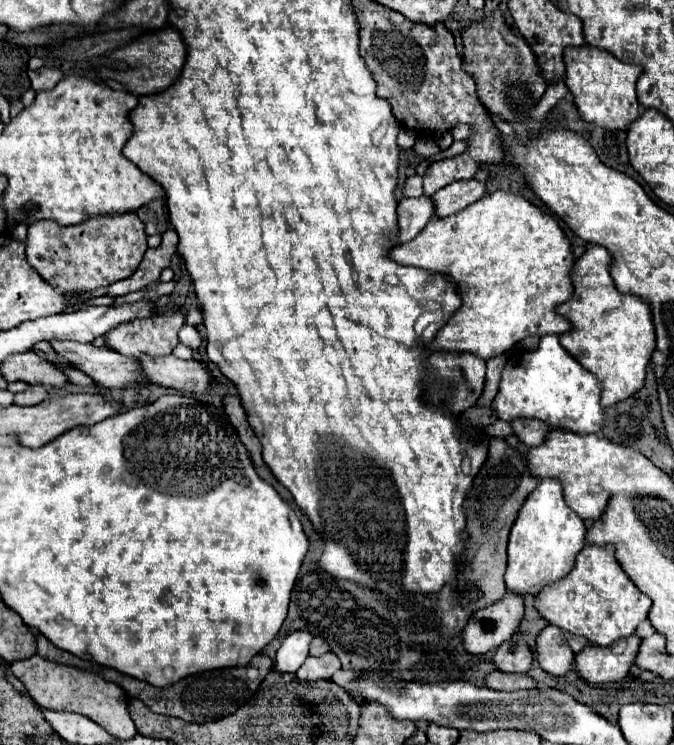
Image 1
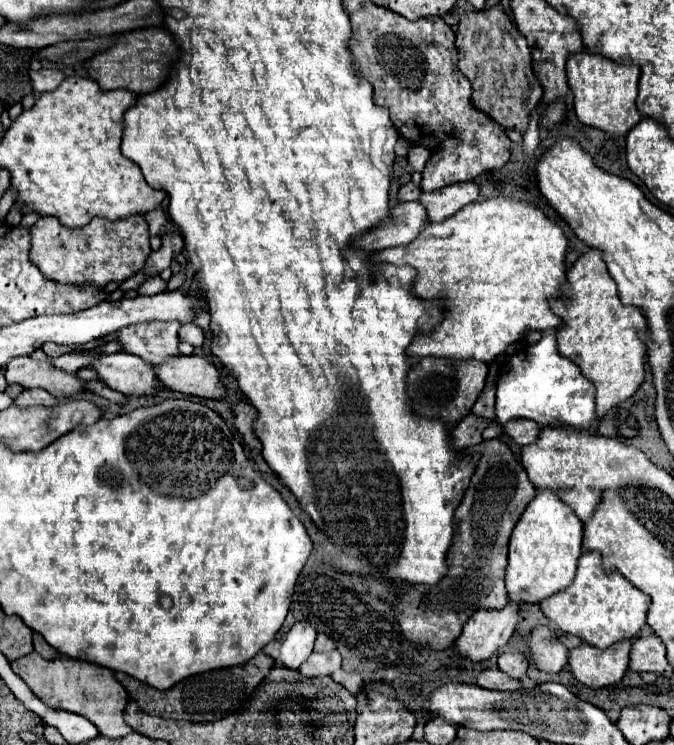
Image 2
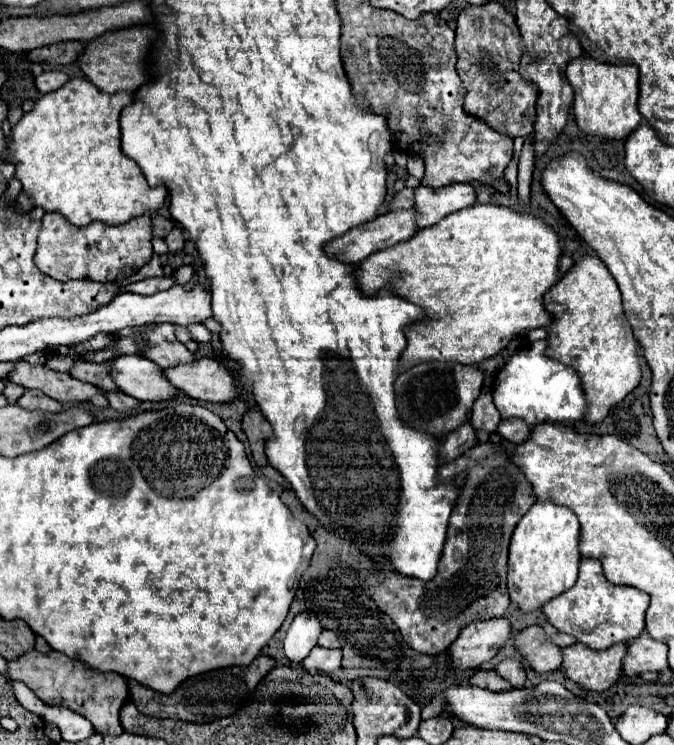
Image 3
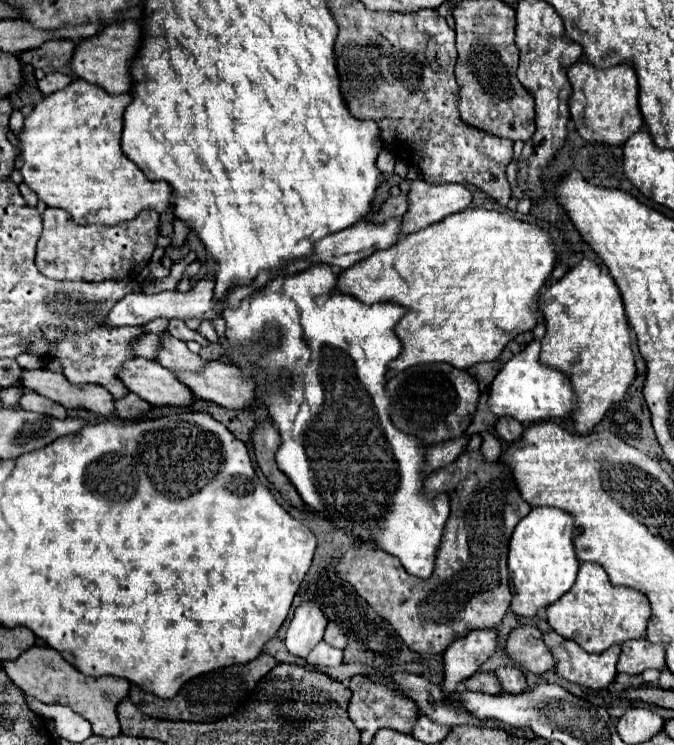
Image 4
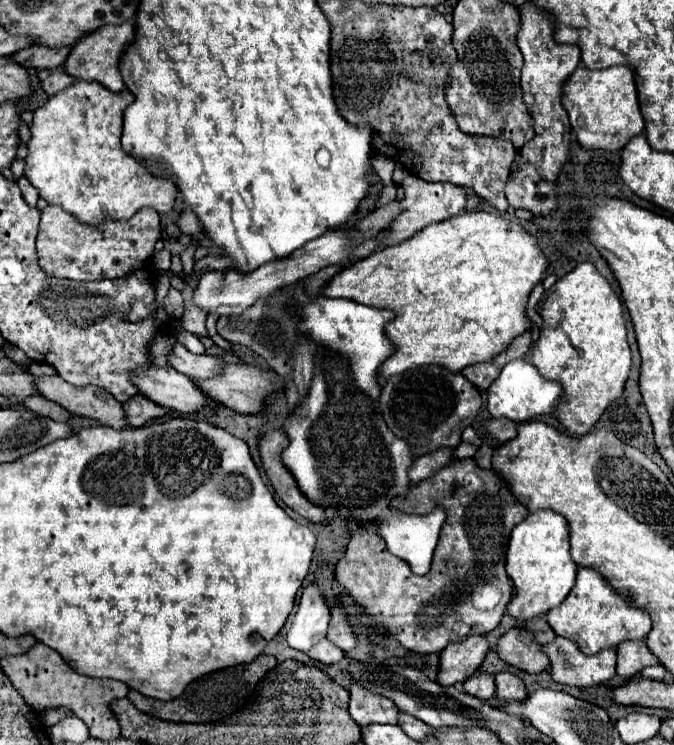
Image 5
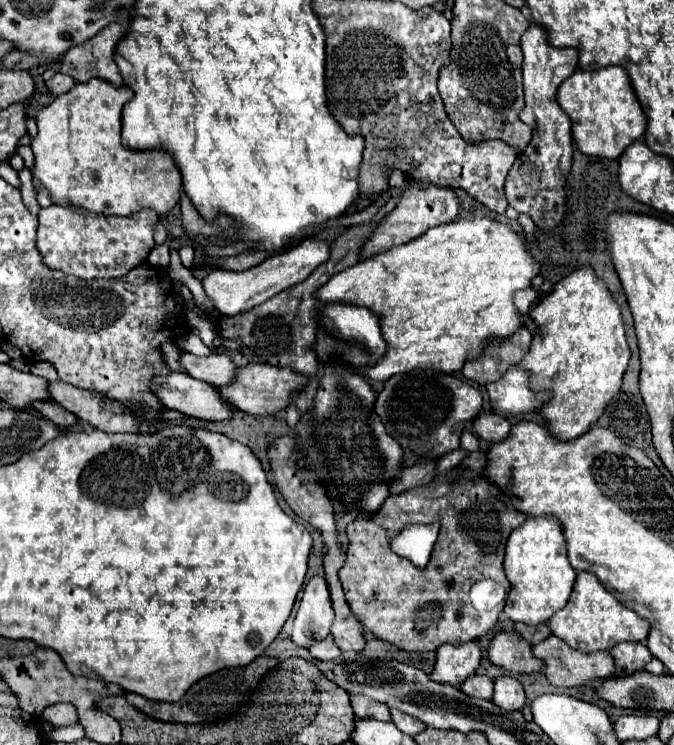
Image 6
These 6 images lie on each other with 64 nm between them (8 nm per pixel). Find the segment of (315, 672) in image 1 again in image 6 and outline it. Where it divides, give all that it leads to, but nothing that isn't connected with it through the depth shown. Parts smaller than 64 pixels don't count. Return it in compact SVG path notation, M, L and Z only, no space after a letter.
M328 634L324 640L316 642L316 644L310 648L310 654L312 654L312 658L316 658L316 660L336 660L342 652L340 652L340 648L336 646L334 636Z

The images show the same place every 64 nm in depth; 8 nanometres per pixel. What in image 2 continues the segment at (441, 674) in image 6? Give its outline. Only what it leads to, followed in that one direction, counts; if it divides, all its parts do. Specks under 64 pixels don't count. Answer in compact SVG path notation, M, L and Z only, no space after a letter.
M508 602L502 610L478 610L462 628L456 650L470 662L484 662L514 634L518 608Z

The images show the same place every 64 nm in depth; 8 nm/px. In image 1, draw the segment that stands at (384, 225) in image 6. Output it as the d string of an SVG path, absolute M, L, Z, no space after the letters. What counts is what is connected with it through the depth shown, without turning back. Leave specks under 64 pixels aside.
M462 180L452 182L438 190L432 196L432 202L436 202L436 216L446 218L450 214L456 214L458 210L466 208L474 200L484 196L484 184L478 180Z

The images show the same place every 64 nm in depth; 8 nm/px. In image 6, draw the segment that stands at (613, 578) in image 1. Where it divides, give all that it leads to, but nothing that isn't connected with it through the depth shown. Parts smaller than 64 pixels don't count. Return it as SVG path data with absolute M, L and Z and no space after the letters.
M578 572L568 604L562 610L558 610L548 620L548 624L554 636L562 638L568 646L580 652L610 650L620 642L642 642L650 632L650 624L636 612L620 604L590 572Z

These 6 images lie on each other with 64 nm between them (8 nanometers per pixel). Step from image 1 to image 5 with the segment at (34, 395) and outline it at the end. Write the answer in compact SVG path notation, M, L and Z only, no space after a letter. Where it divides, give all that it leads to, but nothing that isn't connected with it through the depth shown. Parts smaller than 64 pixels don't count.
M30 396L26 402L24 402L24 406L28 408L28 410L32 410L32 412L36 412L36 414L40 414L40 416L46 416L46 418L52 418L52 420L56 420L56 422L68 422L70 418L72 418L72 414L68 412L68 410L64 410L60 404L56 404L56 402L52 402L52 400L46 400L44 396Z

